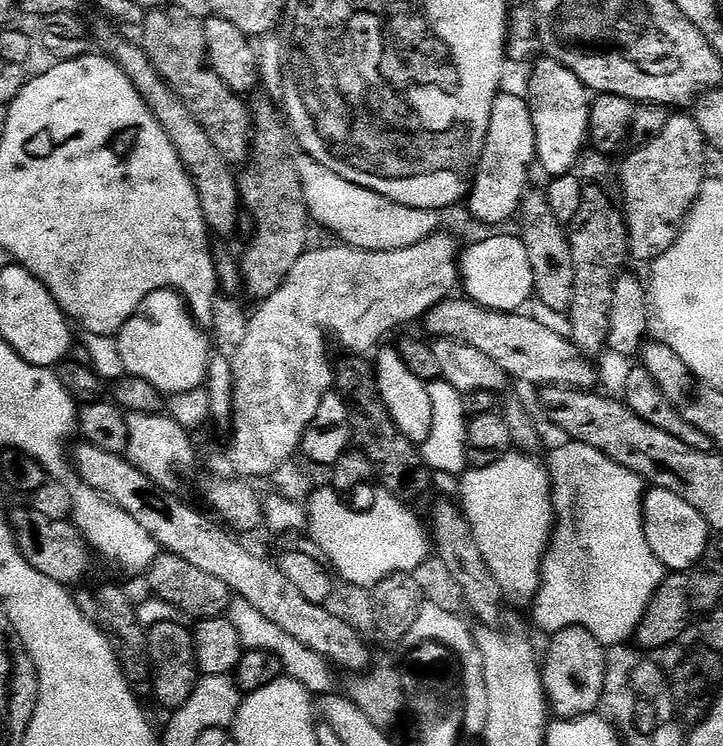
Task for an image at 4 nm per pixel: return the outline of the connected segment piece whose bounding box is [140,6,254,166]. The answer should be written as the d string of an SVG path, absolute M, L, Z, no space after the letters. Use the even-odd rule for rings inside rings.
M177 6L151 9L140 29L144 53L150 58L154 70L174 90L174 94L186 106L190 114L206 130L210 142L214 142L218 154L230 165L244 166L250 159L254 125L249 105L243 104L241 97L214 74L208 63L203 21L184 12Z

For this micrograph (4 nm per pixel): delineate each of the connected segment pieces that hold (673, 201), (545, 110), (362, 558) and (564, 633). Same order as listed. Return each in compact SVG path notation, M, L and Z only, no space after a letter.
M691 114L684 116L669 115L662 134L658 138L643 141L637 152L632 152L619 165L620 189L624 192L624 221L628 227L628 251L631 259L651 262L656 260L680 237L688 212L698 198L706 179L704 173L704 152L706 141L702 130L696 125L696 119Z
M540 58L531 65L532 77L528 80L526 99L530 118L534 122L536 160L549 173L549 177L567 176L577 167L586 141L589 139L588 119L592 113L590 90L562 62L551 58Z
M330 486L316 489L309 495L306 507L308 507L308 530L313 542L328 558L327 563L339 576L341 581L356 587L369 590L375 589L386 578L391 576L403 576L405 574L419 573L419 568L430 556L430 536L420 525L420 520L411 512L409 505L399 496L393 496L390 492L381 491L380 497L369 506L365 512L358 512L348 505L336 490Z
M564 628L551 637L548 649L542 652L542 675L544 678L544 694L551 711L562 720L577 720L579 716L591 716L597 711L606 682L609 661L604 660L605 645L594 638L585 628Z

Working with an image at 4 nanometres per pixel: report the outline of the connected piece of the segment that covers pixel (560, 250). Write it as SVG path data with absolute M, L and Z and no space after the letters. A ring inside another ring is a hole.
M525 191L520 202L518 221L520 241L526 246L526 254L530 254L530 266L534 270L534 286L532 291L535 299L541 300L552 312L567 313L574 302L576 283L574 282L574 258L568 241L569 233L565 225L554 218L554 210L550 210L547 191Z

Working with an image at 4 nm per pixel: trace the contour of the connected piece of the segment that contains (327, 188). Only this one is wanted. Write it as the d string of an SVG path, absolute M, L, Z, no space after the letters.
M297 155L294 163L311 219L315 223L317 220L326 231L333 232L337 241L352 248L371 252L393 252L406 246L414 246L441 231L440 212L402 206L374 190L354 186L354 182L346 182L342 174L326 170L326 166L314 162L314 158L309 156Z

